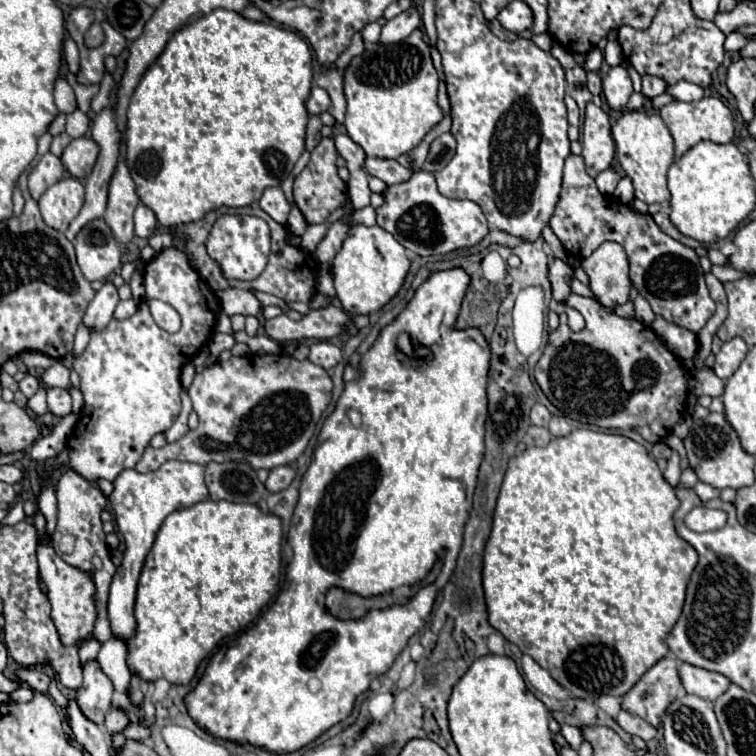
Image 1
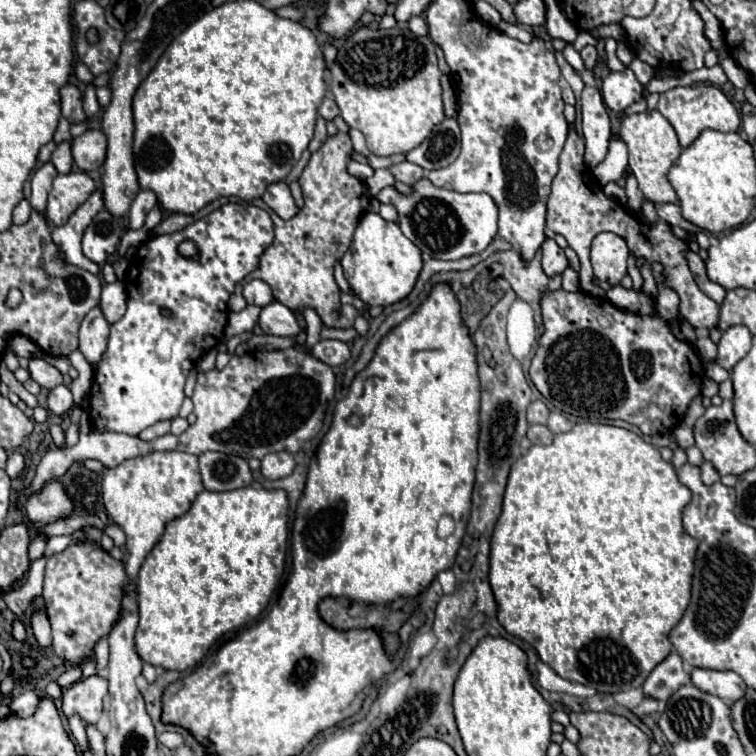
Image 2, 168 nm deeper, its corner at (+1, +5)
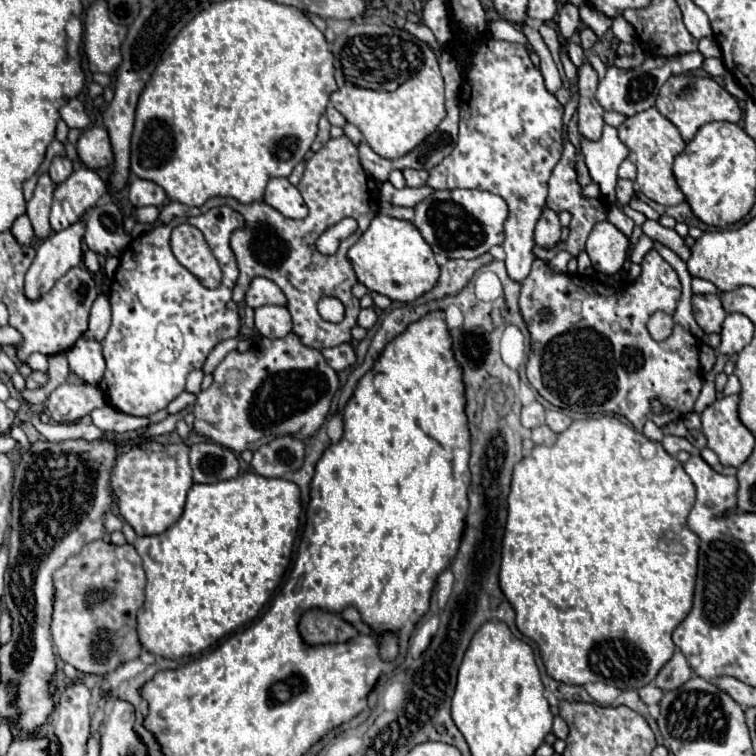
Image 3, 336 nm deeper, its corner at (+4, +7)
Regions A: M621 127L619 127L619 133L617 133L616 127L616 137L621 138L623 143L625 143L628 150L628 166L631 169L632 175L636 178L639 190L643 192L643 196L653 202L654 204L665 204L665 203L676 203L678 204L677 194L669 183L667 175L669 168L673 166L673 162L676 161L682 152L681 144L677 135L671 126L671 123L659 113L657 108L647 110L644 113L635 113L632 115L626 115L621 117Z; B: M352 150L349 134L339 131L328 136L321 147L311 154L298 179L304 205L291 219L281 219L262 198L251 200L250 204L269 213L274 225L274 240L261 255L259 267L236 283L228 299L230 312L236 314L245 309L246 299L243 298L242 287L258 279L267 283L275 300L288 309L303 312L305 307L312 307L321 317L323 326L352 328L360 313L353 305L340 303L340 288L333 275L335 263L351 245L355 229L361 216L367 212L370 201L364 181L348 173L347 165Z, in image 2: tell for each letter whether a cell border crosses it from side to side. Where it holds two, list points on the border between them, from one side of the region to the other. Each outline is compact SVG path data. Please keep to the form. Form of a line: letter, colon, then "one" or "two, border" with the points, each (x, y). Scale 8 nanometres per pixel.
A: one
B: one

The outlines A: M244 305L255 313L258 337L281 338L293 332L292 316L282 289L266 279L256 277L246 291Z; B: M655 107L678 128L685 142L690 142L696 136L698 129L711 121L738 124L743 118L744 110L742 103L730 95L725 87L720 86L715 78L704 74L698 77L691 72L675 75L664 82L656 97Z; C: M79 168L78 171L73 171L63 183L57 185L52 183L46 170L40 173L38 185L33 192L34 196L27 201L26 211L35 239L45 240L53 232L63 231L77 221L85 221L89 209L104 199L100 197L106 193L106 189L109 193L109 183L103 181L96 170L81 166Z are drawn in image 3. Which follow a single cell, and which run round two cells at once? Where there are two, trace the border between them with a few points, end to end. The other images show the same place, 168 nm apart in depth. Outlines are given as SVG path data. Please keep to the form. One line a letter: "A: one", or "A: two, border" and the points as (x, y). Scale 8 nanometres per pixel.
A: two, border (286, 307), (277, 304), (264, 304), (252, 309)
B: one
C: two, border (56, 185), (52, 191), (52, 203), (48, 216), (48, 222), (53, 231)

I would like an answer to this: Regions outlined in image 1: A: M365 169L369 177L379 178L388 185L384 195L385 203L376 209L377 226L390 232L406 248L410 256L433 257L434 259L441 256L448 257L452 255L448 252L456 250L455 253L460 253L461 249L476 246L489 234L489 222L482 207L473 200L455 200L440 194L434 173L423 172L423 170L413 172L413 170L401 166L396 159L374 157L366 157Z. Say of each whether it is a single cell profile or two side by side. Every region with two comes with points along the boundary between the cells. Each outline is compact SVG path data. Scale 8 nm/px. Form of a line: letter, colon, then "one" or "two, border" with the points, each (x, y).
A: two, border (413, 172), (405, 181), (388, 187)

